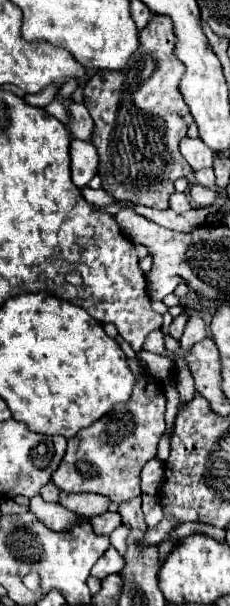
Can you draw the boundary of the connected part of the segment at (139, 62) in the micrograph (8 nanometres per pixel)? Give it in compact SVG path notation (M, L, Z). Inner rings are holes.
M152 16L148 26L140 30L140 48L134 54L134 64L118 72L100 70L84 86L84 106L96 124L92 144L100 156L98 174L104 176L102 188L116 200L168 208L174 180L192 172L178 144L194 118L180 92L184 64L176 60L172 48L176 48L172 20L168 16Z

